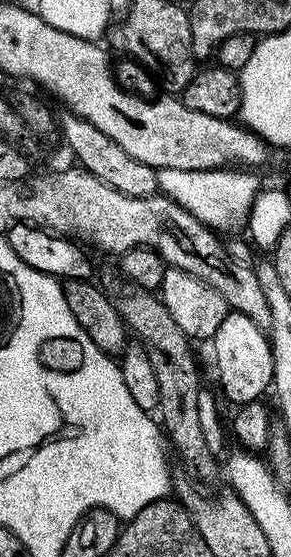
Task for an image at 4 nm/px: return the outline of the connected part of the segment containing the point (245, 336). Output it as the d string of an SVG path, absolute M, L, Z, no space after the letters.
M238 311L226 314L212 340L218 374L227 398L235 405L255 402L271 387L274 378L274 357L269 337L248 316Z

